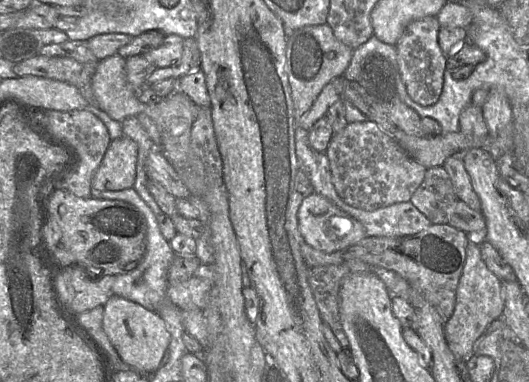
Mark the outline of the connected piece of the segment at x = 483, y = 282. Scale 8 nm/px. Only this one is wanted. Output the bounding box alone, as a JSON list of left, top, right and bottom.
[444,237,503,361]

